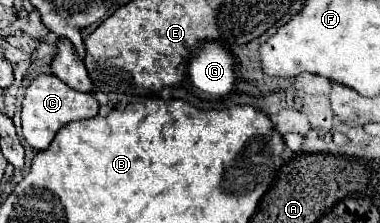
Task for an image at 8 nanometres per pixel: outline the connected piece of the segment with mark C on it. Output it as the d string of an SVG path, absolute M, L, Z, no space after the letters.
M51 73L37 75L29 83L29 87L25 91L25 99L23 99L23 111L21 111L23 137L33 149L41 151L41 149L47 149L51 145L51 141L55 139L55 135L61 127L65 127L67 123L73 123L73 121L93 119L97 113L99 113L99 103L91 93L75 91Z

